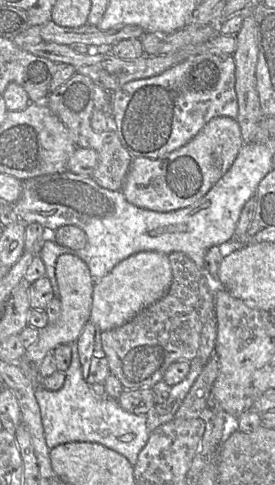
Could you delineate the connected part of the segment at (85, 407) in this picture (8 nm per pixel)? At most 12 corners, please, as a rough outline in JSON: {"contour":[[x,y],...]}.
{"contour":[[77,343],[65,382],[36,380],[49,449],[99,443],[135,466],[150,432],[146,415],[95,396]]}

